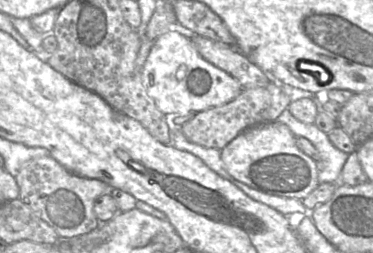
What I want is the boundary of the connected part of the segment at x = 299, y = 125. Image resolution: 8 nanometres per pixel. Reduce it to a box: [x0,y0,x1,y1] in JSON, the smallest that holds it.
[277,108,348,183]

